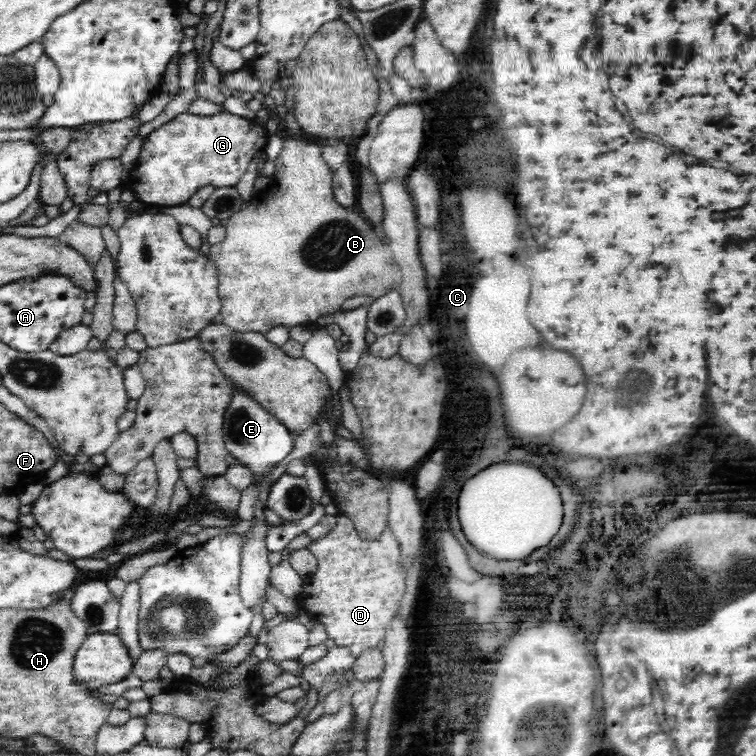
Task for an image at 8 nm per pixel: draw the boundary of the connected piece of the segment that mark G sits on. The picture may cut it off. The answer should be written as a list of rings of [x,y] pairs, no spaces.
[[[227,111],[216,116],[195,116],[190,113],[178,114],[170,122],[153,130],[143,142],[141,152],[135,162],[131,181],[127,187],[133,190],[136,198],[146,208],[178,206],[188,202],[194,192],[212,184],[215,188],[230,188],[238,184],[242,175],[248,170],[250,160],[258,149],[264,149],[271,134],[271,127],[258,125],[254,120],[234,116]]]

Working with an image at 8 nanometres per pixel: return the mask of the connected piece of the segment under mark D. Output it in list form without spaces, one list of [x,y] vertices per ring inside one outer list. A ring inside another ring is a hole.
[[[336,513],[336,524],[322,538],[312,540],[306,548],[316,557],[316,570],[302,577],[302,590],[298,595],[305,614],[324,624],[327,638],[332,638],[336,647],[346,647],[356,658],[367,648],[382,645],[388,623],[396,616],[400,600],[406,592],[406,570],[401,562],[399,542],[386,524],[381,536],[374,541],[361,540],[352,521],[341,513]]]

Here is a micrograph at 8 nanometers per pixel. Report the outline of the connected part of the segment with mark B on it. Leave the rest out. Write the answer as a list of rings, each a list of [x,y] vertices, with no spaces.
[[[298,136],[287,139],[283,142],[283,147],[278,156],[273,160],[274,172],[271,175],[272,183],[263,191],[257,192],[247,203],[246,208],[233,214],[225,222],[224,240],[218,244],[208,245],[206,257],[209,261],[214,261],[218,276],[218,297],[220,297],[220,312],[212,319],[211,324],[226,325],[236,332],[258,332],[266,335],[275,326],[298,326],[302,324],[312,324],[320,316],[332,314],[346,302],[348,298],[356,295],[371,295],[374,298],[387,293],[391,289],[397,289],[399,285],[399,267],[391,262],[390,249],[383,236],[375,231],[369,221],[359,213],[345,209],[334,200],[332,190],[333,172],[326,161],[320,155],[320,144],[310,144]]]

